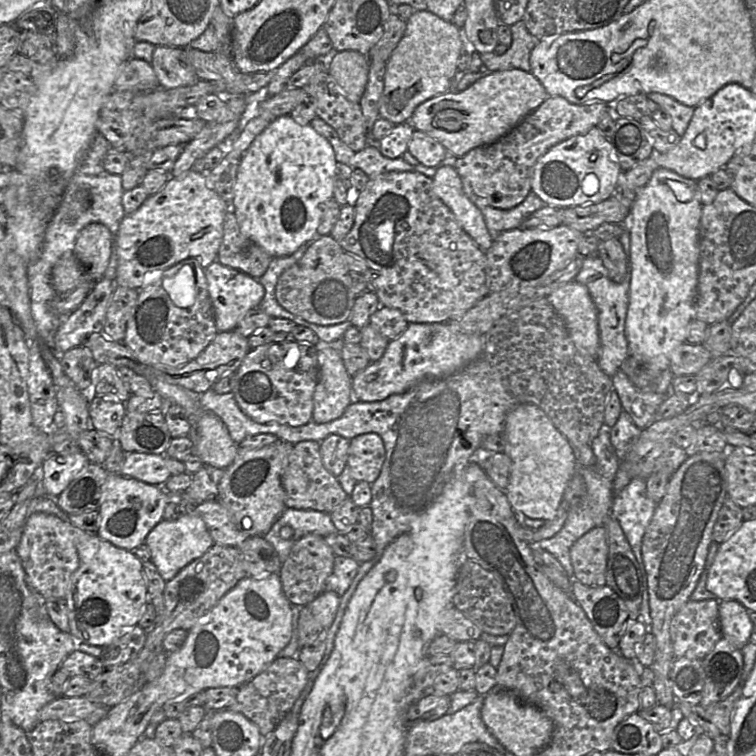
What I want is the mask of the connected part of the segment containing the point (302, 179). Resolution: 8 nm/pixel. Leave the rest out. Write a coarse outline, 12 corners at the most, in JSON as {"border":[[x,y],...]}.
{"border":[[290,115],[242,155],[232,203],[273,258],[317,233],[333,147]]}

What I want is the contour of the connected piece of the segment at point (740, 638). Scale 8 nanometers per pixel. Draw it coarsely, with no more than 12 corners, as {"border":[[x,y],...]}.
{"border":[[735,600],[719,601],[722,637],[741,650],[753,623]]}

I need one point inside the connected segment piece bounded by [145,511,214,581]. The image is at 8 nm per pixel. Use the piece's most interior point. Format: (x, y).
(174, 544)

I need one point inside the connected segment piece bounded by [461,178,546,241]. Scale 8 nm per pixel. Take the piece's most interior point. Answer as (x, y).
(497, 221)

